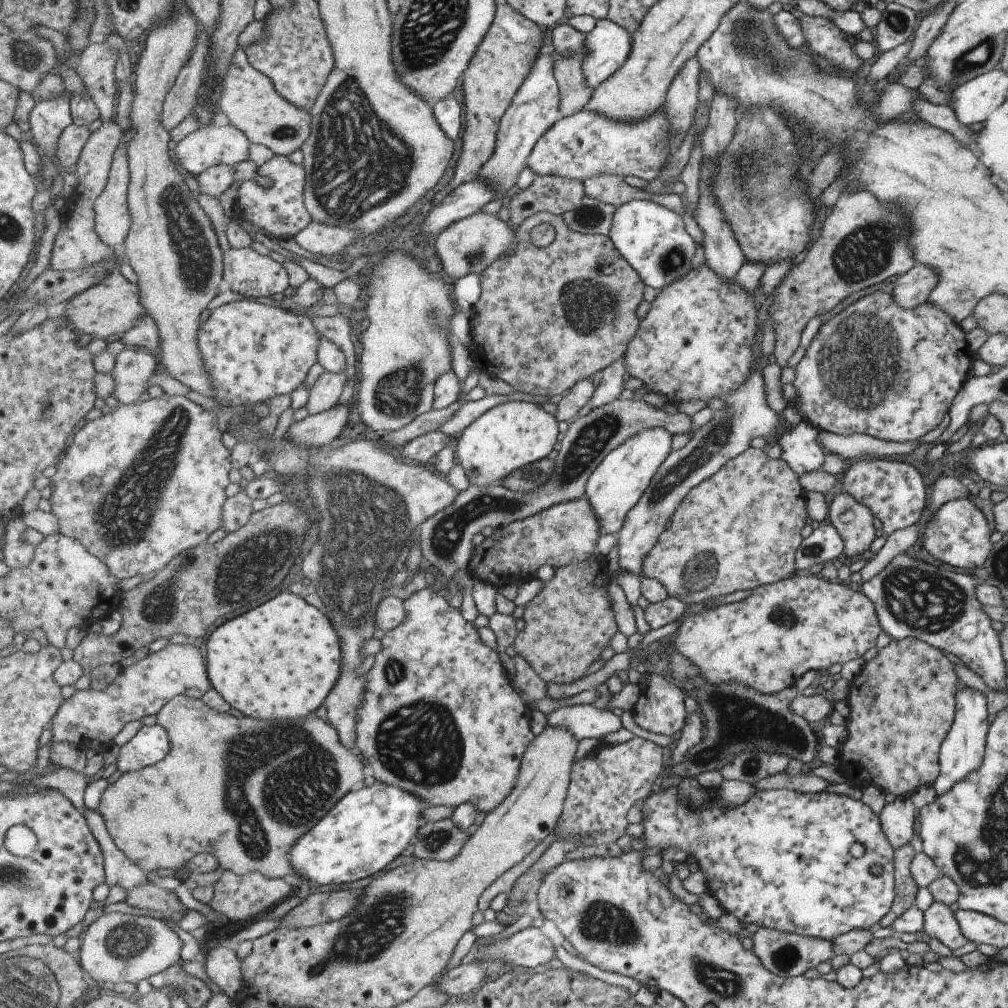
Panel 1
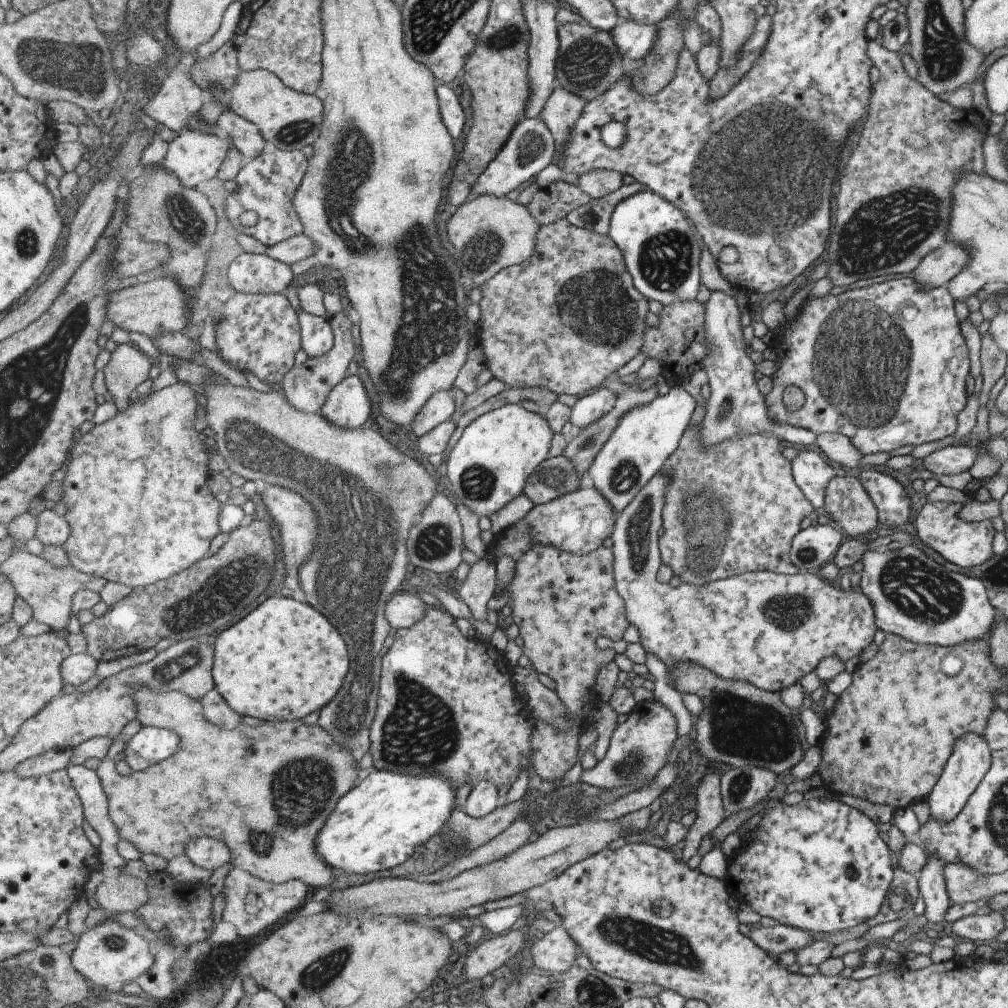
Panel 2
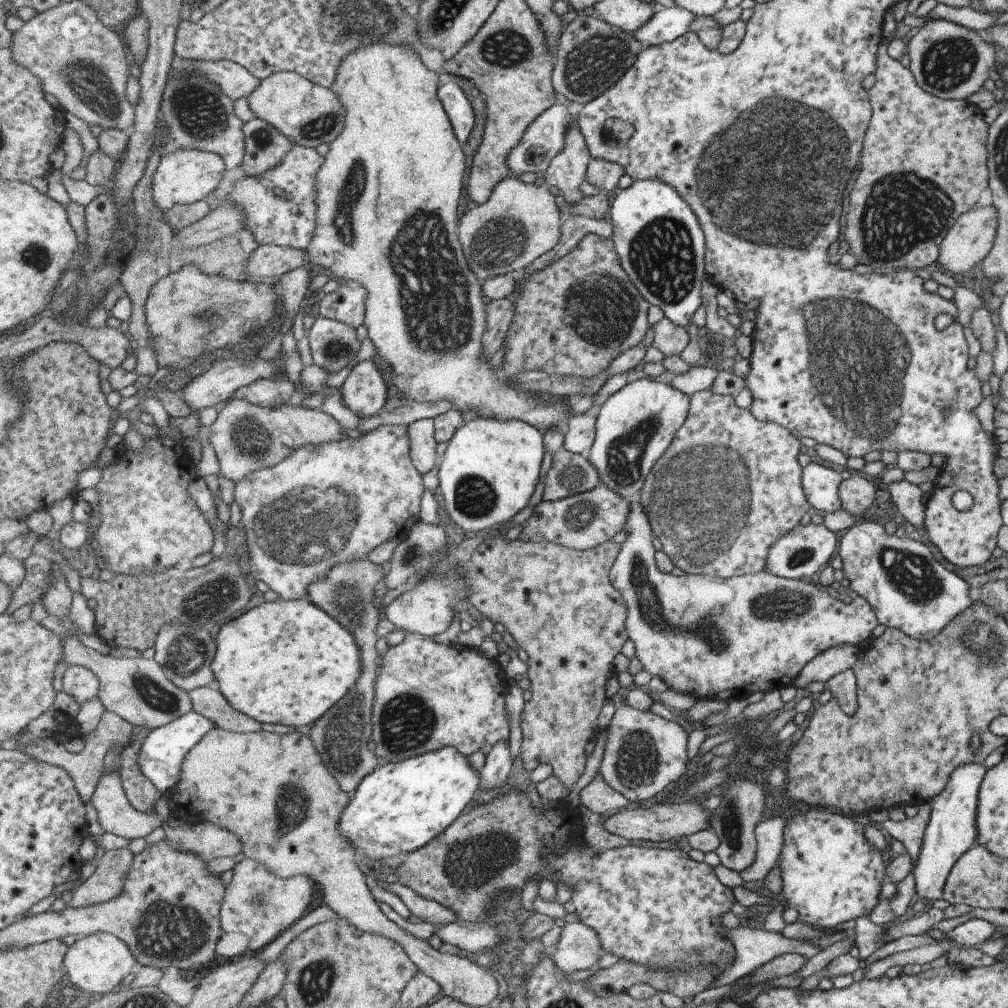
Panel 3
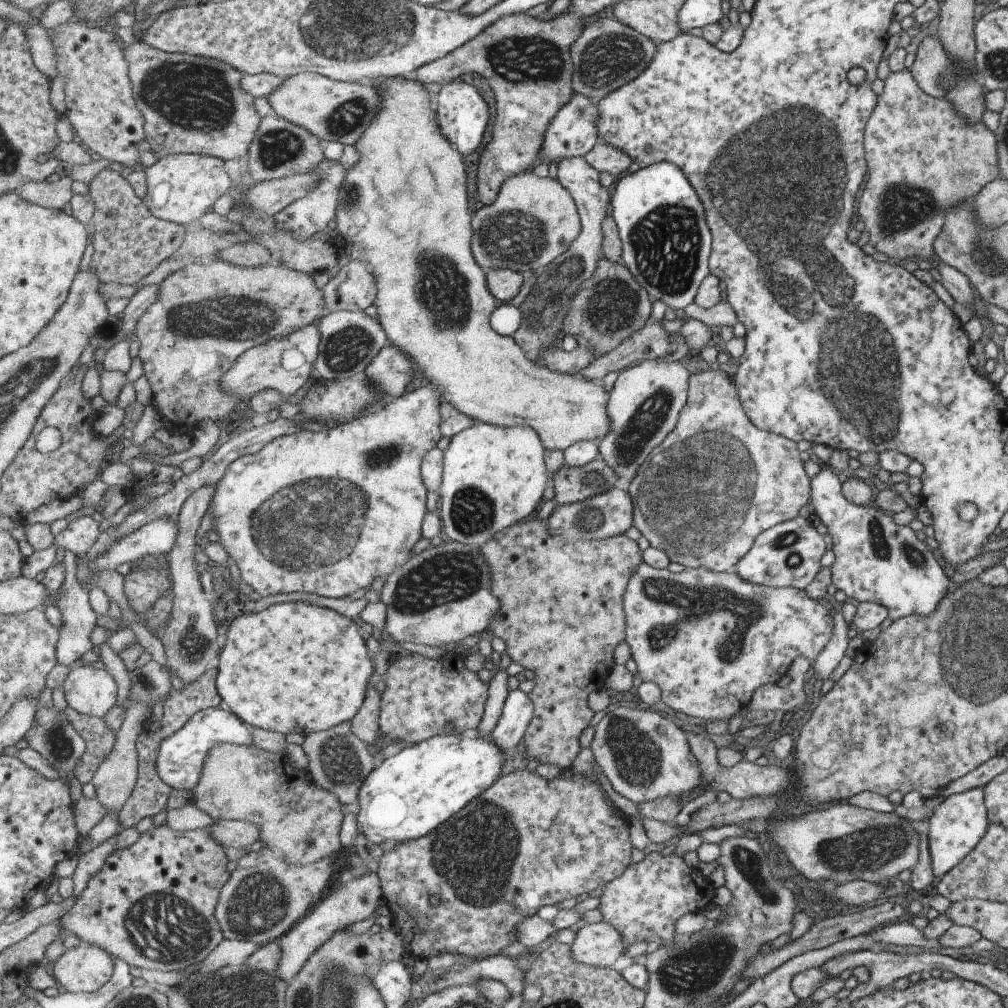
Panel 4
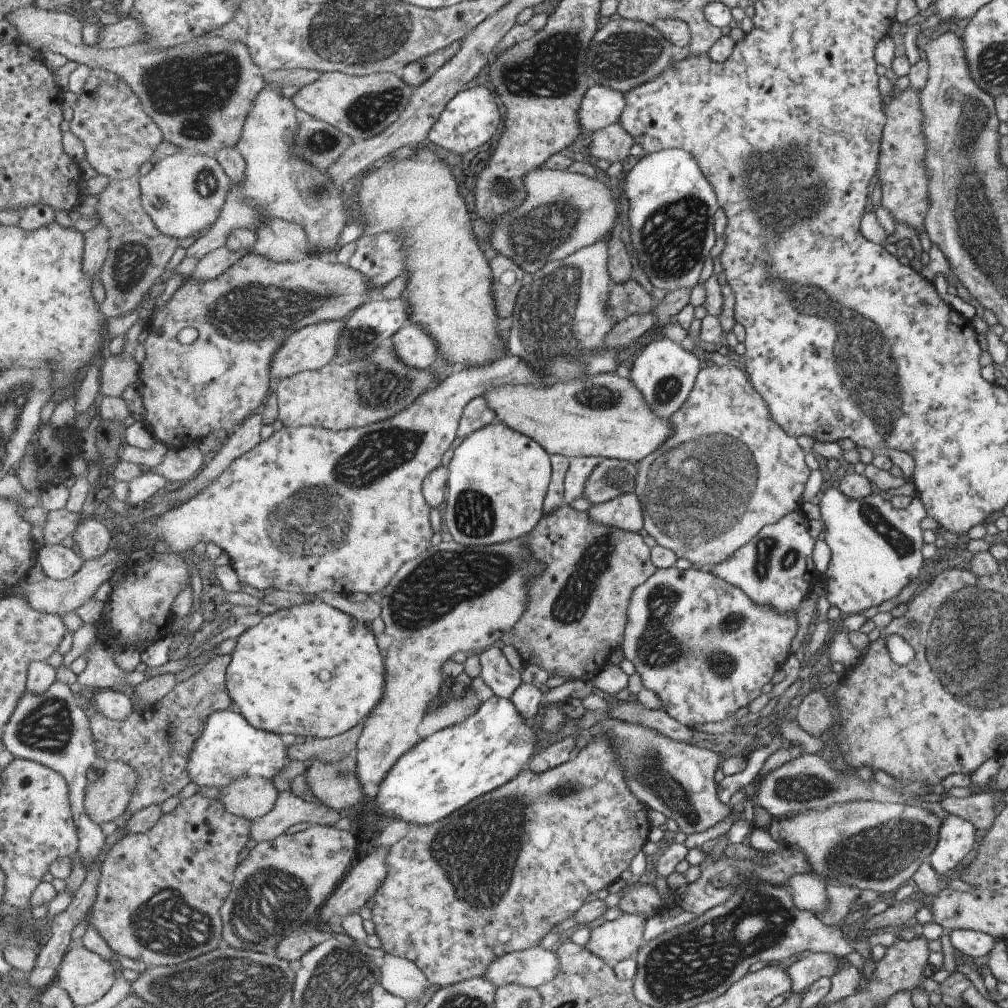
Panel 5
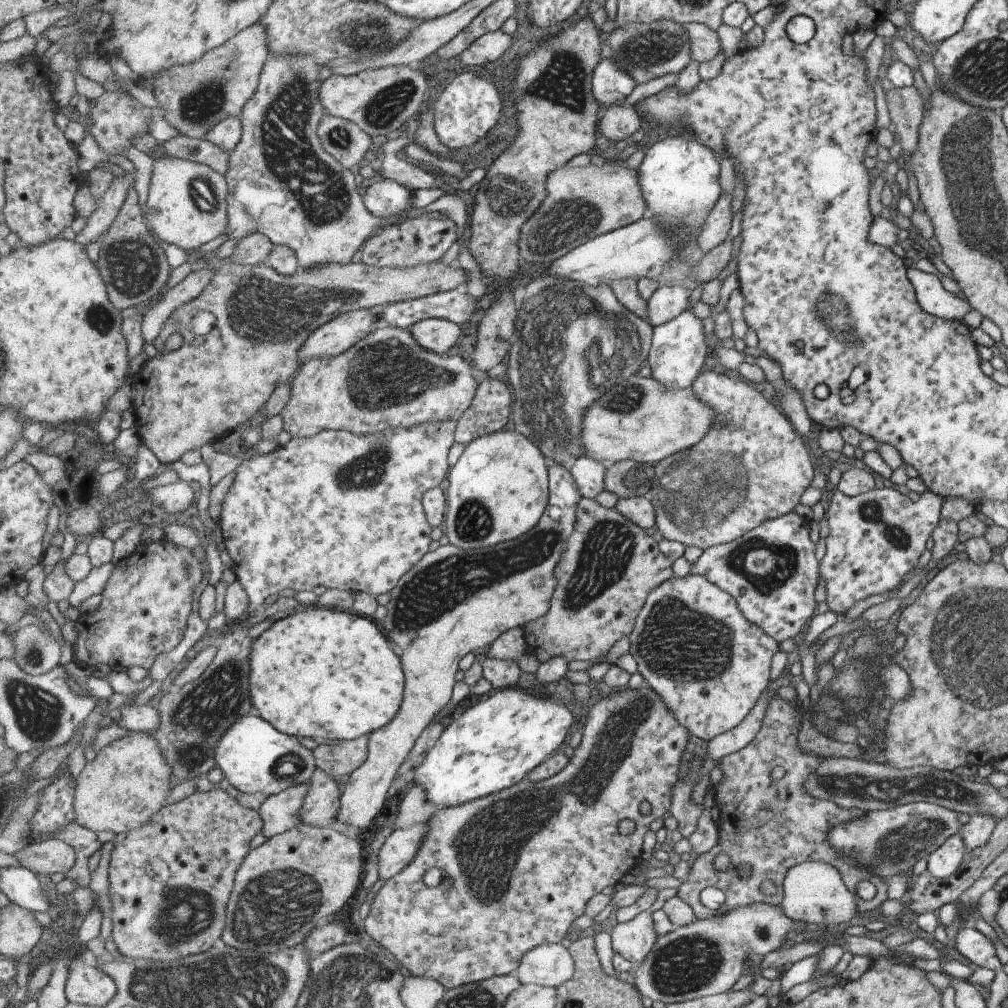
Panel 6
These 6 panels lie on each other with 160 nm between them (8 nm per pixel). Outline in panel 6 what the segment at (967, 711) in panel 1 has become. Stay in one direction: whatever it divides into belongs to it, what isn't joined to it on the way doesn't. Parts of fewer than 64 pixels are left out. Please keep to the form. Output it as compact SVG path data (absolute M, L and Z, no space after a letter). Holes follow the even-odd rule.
M953 833L926 858L926 869L933 878L944 879L956 870L965 853L960 833Z

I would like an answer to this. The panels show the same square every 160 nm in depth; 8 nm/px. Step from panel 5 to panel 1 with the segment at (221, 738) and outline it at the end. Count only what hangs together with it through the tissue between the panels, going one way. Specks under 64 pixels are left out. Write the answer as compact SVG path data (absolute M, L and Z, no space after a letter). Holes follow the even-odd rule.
M159 724L142 725L141 730L120 750L117 769L122 774L140 771L167 758L171 751L170 736Z

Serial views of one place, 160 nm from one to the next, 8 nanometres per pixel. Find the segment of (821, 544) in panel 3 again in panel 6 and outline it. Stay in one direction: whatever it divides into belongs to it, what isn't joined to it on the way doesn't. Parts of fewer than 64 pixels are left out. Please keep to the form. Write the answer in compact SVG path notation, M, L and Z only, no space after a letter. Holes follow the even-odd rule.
M795 511L763 521L730 543L713 545L691 564L689 573L701 575L731 595L741 614L776 643L795 636L815 614L813 599L818 576L815 544L809 540L809 520Z

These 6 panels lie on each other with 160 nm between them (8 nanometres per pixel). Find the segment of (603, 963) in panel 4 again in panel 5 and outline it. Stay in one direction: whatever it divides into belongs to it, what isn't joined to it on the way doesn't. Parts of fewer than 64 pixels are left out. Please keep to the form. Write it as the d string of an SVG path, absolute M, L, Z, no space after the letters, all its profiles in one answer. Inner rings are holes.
M619 915L592 929L584 947L610 967L635 956L642 940L645 919L639 915Z

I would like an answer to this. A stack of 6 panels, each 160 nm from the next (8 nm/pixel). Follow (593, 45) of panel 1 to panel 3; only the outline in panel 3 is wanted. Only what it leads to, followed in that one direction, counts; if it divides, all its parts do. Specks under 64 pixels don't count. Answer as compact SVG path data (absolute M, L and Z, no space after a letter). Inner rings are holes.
M659 7L644 25L639 25L632 32L632 36L640 42L642 49L668 43L687 32L687 25L693 17L694 14L681 7Z

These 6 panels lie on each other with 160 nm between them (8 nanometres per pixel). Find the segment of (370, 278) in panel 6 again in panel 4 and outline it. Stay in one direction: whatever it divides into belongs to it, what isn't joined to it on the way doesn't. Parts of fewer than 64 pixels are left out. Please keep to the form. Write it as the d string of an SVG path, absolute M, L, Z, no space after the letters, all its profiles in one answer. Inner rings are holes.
M217 258L208 265L191 263L182 269L171 273L159 284L158 299L155 303L151 304L139 318L137 326L135 326L134 338L140 343L139 354L143 366L143 374L150 383L153 390L153 404L162 412L166 420L166 427L178 432L191 432L193 428L198 425L199 421L205 419L213 419L214 421L221 420L221 418L233 418L233 410L237 408L237 402L241 397L236 395L228 395L220 387L220 380L223 379L224 372L228 371L235 363L236 360L243 356L244 352L251 350L253 347L259 346L264 342L290 335L292 332L305 328L306 326L318 324L319 320L327 314L325 307L324 292L322 288L319 289L313 284L312 275L302 273L296 269L289 267L280 267L277 264L269 264L265 267L238 267L233 261L225 261L224 259Z

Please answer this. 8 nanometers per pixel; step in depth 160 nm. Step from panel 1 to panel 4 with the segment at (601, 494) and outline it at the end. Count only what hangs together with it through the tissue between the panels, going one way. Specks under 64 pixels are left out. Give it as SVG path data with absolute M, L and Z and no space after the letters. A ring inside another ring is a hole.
M647 359L618 372L607 404L611 431L596 442L598 458L612 471L615 480L631 482L637 468L673 430L686 403L688 378L687 370L679 361L655 362L655 359Z

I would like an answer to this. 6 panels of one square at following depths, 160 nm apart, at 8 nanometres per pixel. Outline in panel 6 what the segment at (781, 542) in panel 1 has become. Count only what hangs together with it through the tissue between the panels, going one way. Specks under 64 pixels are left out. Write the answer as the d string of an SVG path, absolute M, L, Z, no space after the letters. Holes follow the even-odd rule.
M706 367L693 379L690 384L690 391L694 396L704 405L708 405L716 413L712 418L712 427L705 432L701 437L699 443L695 443L693 447L686 448L684 451L679 451L669 455L667 458L656 463L655 477L649 481L648 490L644 491L644 495L647 496L652 504L654 510L655 526L657 530L661 532L663 539L668 541L677 541L684 546L697 546L701 547L701 550L713 545L721 545L723 543L730 543L736 538L743 536L747 531L759 526L763 521L768 521L778 516L783 516L789 511L793 511L793 508L797 506L799 497L805 488L808 487L811 482L813 474L813 461L810 461L809 449L805 446L802 438L793 430L792 424L788 421L786 416L780 409L772 402L768 401L760 393L760 388L753 386L751 383L747 384L747 381L740 380L739 376L723 372L714 367Z

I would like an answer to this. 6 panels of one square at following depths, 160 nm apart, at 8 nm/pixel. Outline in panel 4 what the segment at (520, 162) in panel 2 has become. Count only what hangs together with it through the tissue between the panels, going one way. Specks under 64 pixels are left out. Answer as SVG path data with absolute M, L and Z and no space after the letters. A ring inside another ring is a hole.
M575 95L561 107L551 122L544 138L540 156L555 162L569 157L583 157L597 142L596 120L598 110L593 101Z

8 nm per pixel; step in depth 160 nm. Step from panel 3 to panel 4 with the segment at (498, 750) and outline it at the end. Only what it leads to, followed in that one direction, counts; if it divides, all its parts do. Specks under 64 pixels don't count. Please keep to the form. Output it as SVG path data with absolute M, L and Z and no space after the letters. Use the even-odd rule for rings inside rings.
M519 689L511 691L506 700L504 711L493 731L492 739L503 753L511 752L524 740L524 736L534 715L534 704L530 696Z

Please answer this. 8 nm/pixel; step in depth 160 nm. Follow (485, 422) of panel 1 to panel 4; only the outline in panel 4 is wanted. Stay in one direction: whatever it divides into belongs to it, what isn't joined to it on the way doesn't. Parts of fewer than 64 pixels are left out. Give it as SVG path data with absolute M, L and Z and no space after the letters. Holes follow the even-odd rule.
M477 421L471 428L456 434L444 451L444 475L439 490L440 510L446 534L458 543L480 547L517 522L529 520L543 496L547 482L547 457L540 434L531 427L502 427Z

